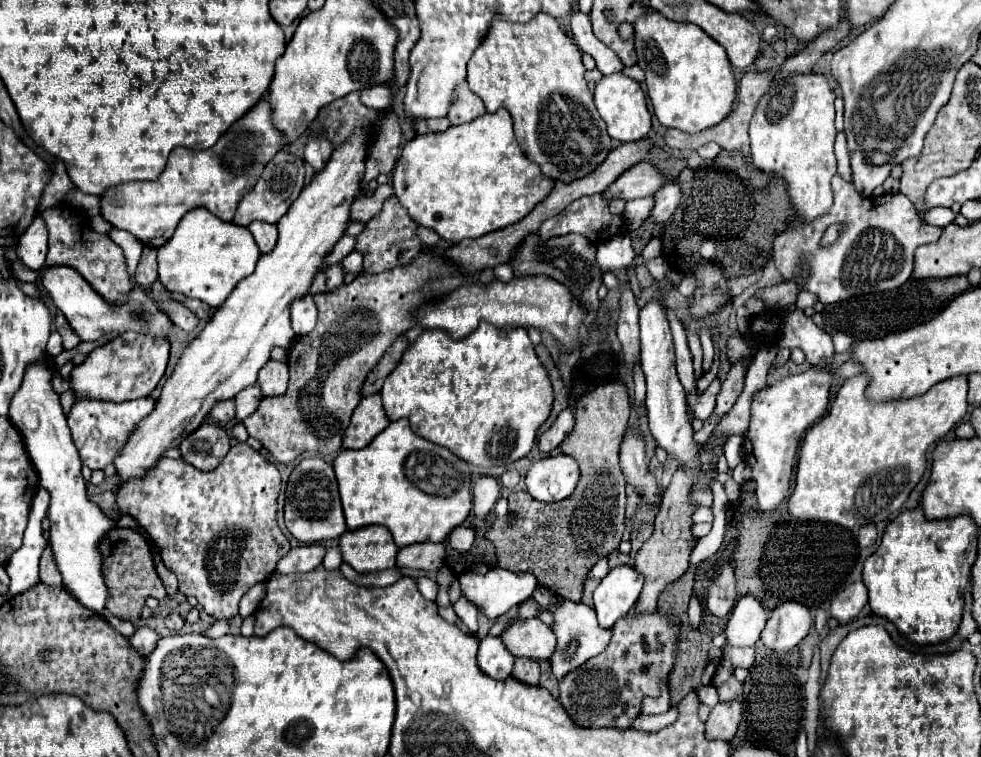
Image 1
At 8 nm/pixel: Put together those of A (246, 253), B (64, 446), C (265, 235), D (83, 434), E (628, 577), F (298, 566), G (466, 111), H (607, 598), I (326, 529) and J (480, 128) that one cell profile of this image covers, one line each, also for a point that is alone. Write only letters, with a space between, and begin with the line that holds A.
A
B
C
D
E H
F
G
I
J

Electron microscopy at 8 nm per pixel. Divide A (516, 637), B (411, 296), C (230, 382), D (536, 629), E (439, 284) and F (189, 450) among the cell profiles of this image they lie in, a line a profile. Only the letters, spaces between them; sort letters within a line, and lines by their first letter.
A D
B E
C
F

